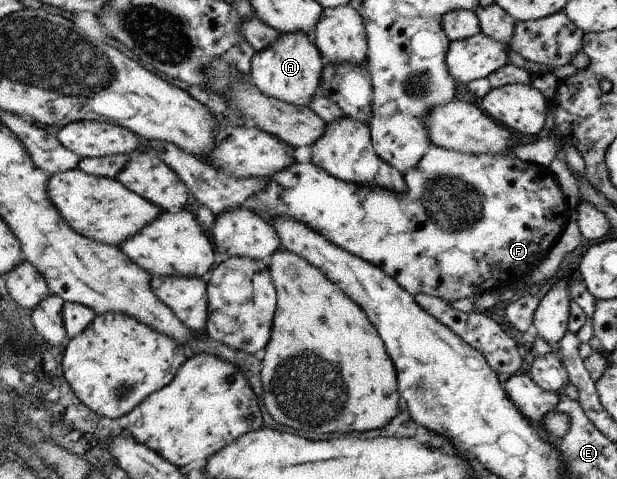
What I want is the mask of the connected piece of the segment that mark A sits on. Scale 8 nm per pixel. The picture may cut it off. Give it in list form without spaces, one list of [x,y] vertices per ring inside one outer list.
[[[279,33],[264,50],[256,51],[248,77],[261,93],[295,105],[309,106],[322,82],[322,57],[316,42],[310,41],[308,33]]]

